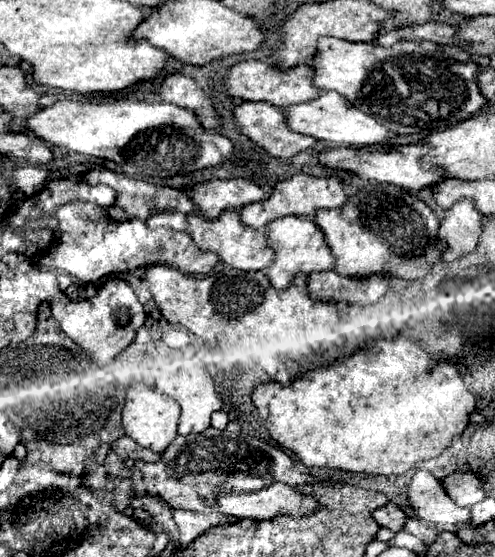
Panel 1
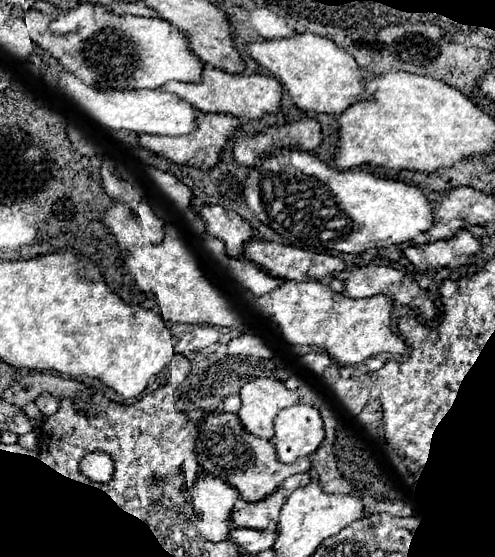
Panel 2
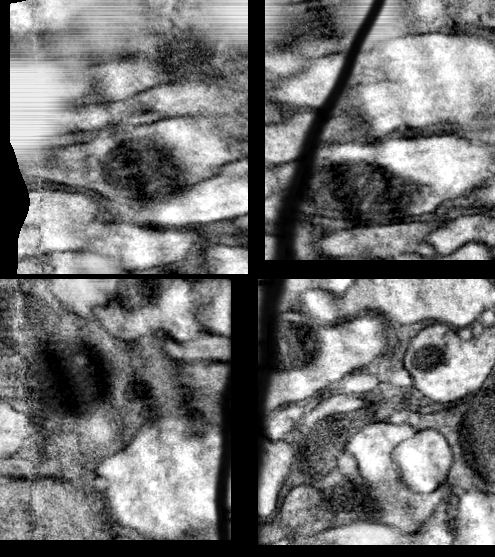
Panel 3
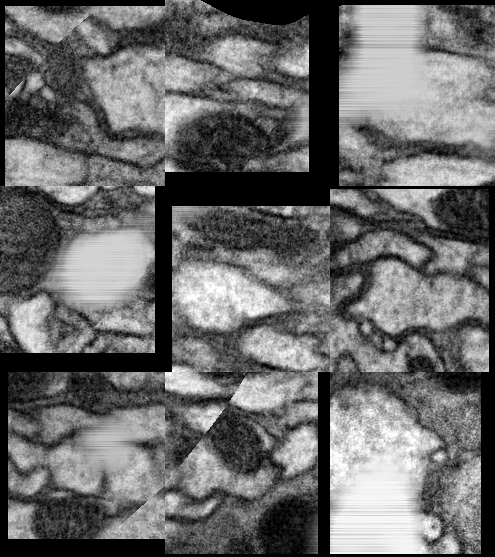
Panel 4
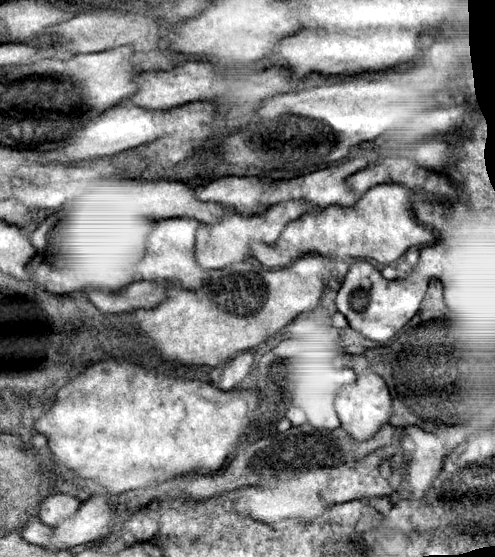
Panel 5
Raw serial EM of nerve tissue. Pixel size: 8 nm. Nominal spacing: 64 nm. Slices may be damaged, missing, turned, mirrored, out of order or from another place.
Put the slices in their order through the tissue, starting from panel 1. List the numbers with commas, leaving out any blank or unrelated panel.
1, 5, 4, 3, 2

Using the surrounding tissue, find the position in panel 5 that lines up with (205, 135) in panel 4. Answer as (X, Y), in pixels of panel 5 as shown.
(54, 98)

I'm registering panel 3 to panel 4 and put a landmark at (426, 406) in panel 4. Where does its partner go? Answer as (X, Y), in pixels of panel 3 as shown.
(114, 433)

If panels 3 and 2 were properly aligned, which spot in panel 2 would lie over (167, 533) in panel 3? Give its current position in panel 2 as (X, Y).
(15, 366)

